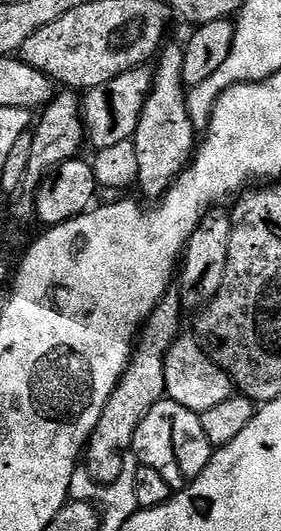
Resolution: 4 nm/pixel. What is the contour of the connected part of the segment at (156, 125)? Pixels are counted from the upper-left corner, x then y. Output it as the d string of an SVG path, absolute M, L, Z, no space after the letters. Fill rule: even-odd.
M170 43L159 52L160 64L154 67L152 91L148 94L134 136L138 153L136 183L141 193L146 198L153 199L152 201L163 199L164 194L175 185L180 174L192 162L192 156L198 146L198 132L188 112L188 91L184 86L182 73L184 47Z

